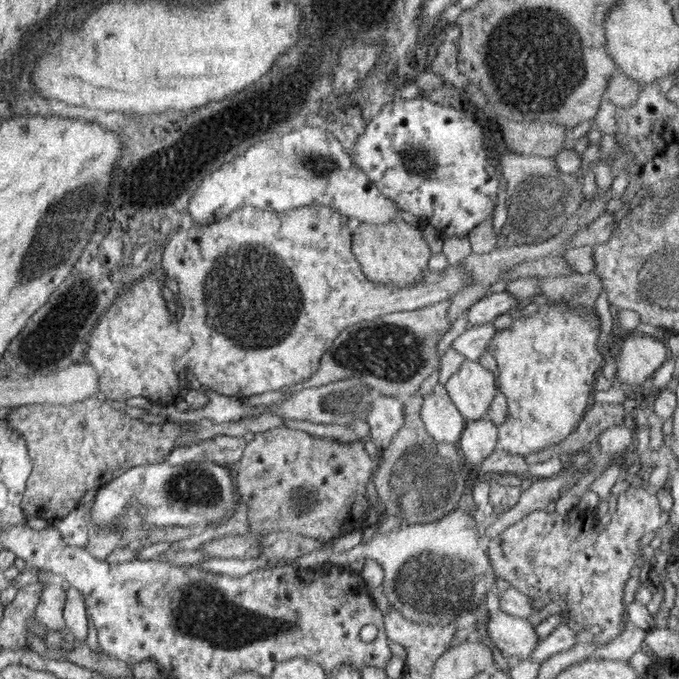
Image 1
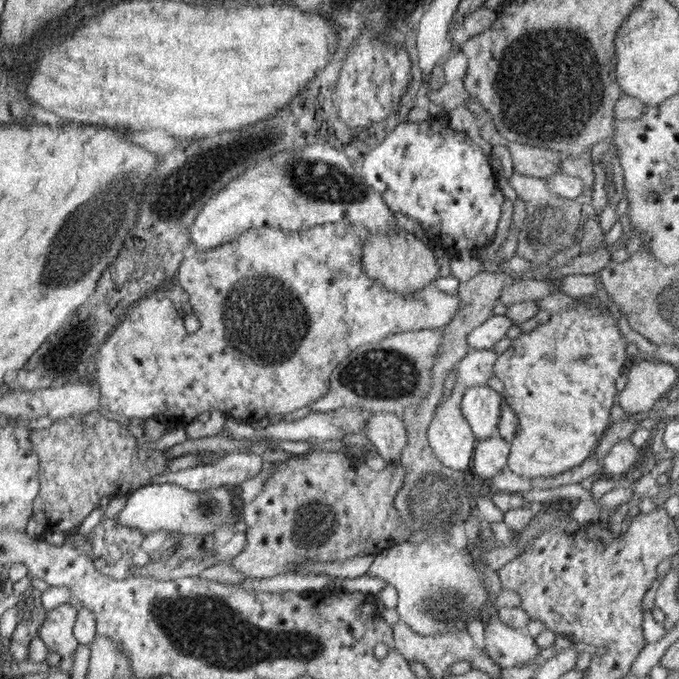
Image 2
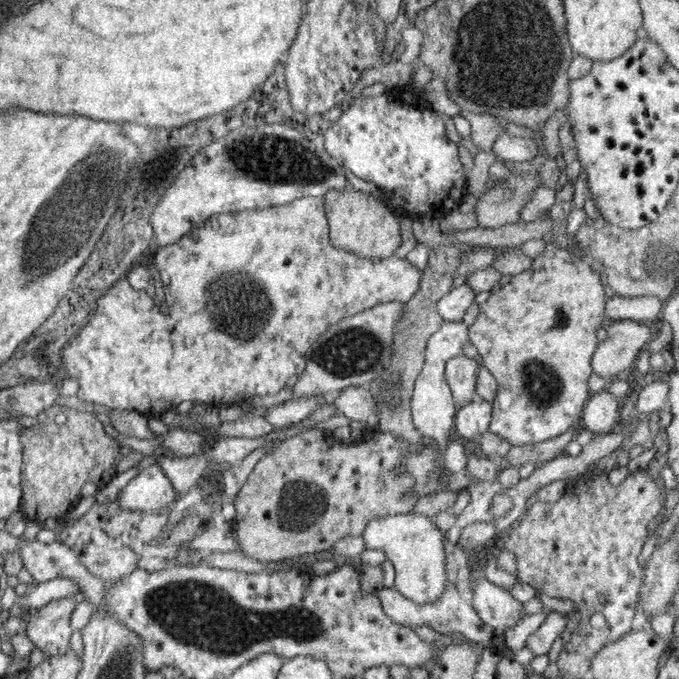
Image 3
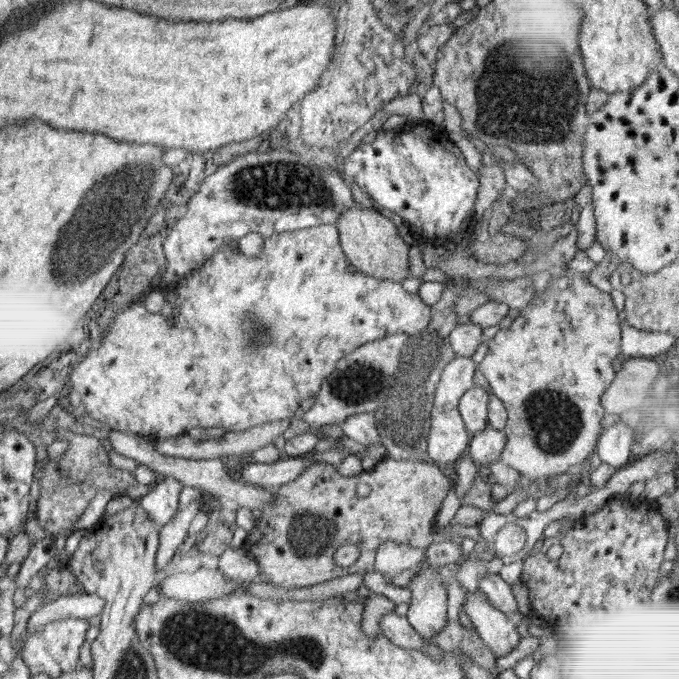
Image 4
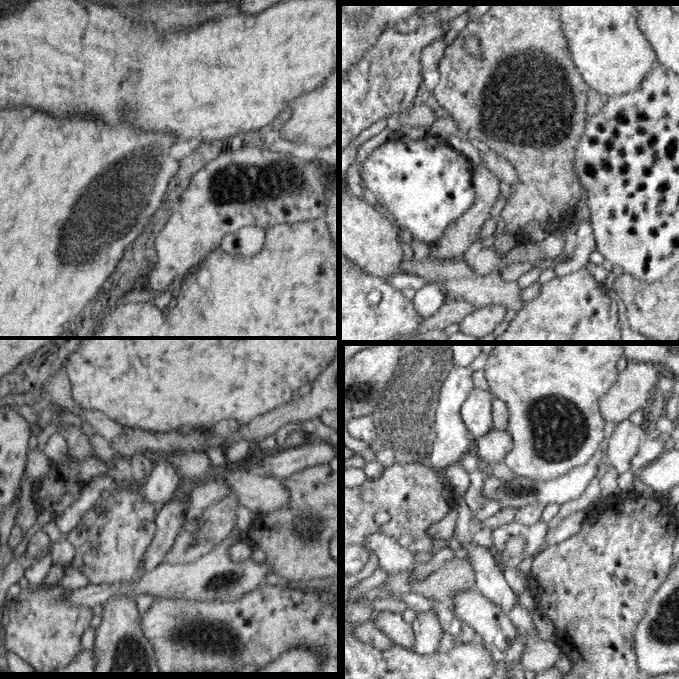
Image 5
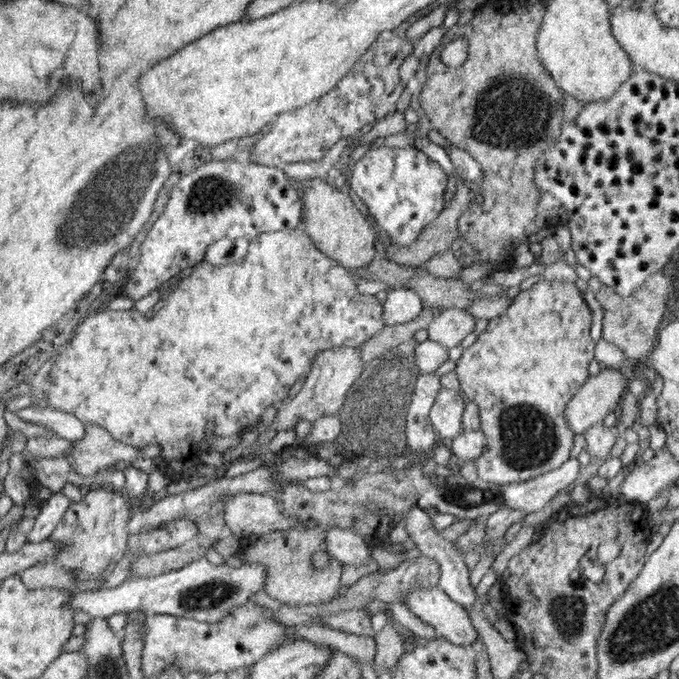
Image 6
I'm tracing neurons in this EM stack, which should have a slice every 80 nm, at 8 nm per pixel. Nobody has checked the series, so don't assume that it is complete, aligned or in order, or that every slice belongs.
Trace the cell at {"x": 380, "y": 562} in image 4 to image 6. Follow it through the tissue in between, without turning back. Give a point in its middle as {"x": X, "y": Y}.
{"x": 347, "y": 545}

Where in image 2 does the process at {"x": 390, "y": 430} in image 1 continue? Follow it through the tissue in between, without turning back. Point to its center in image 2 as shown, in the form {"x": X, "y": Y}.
{"x": 388, "y": 432}

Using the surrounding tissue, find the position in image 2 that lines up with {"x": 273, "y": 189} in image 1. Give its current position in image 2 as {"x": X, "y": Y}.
{"x": 288, "y": 209}

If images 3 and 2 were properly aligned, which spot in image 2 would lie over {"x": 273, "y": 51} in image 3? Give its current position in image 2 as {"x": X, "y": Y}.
{"x": 314, "y": 70}

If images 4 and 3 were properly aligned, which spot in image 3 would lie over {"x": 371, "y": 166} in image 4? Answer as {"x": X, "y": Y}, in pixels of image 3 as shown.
{"x": 351, "y": 136}

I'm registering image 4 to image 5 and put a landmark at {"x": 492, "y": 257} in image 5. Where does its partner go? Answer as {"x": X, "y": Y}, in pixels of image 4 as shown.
{"x": 490, "y": 252}

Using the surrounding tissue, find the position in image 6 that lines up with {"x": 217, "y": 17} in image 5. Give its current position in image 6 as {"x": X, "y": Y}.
{"x": 207, "y": 27}

